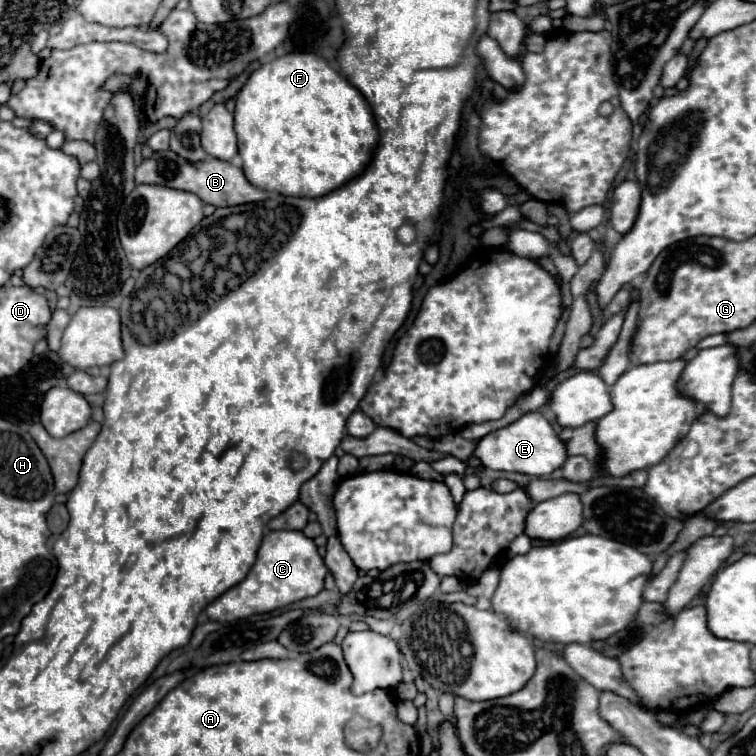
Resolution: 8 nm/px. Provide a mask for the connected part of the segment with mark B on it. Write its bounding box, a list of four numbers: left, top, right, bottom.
[136,151,266,207]

